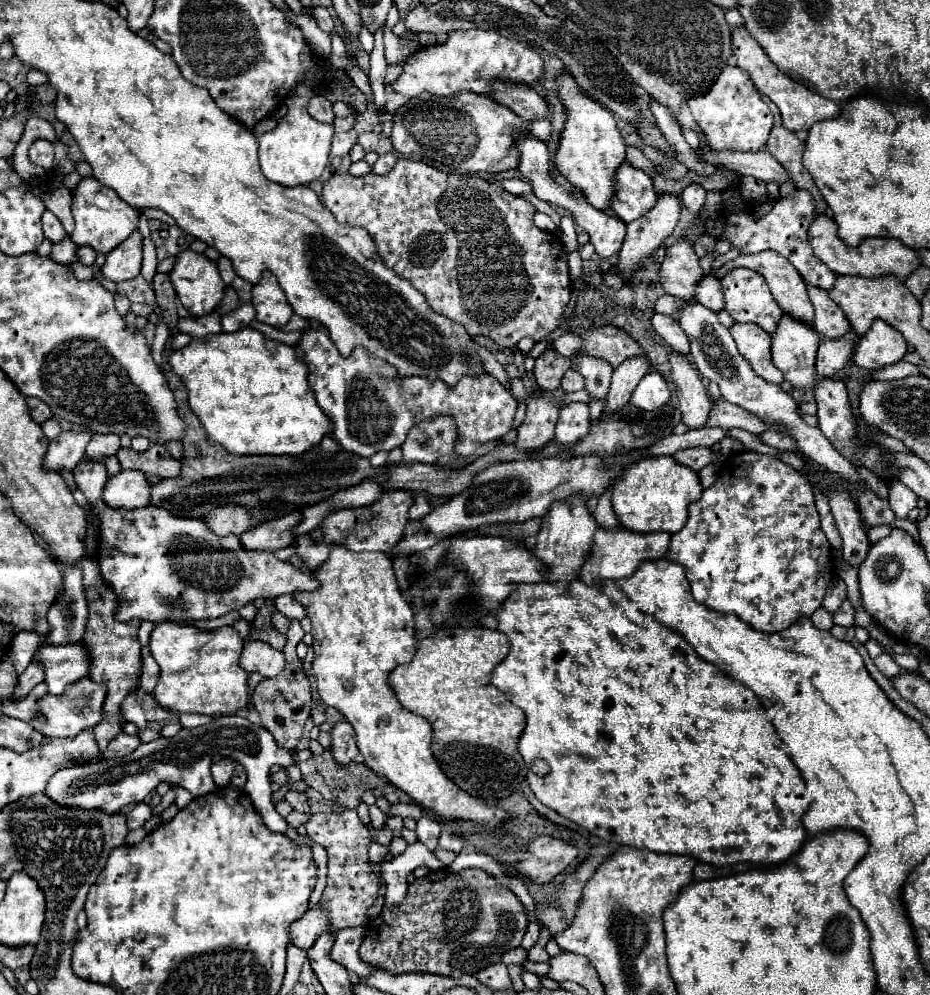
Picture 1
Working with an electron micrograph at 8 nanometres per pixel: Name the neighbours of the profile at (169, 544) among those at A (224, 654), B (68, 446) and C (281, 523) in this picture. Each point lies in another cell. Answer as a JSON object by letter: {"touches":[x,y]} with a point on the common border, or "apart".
{"A":{"touches":[164,621]},"B":{"touches":[77,464]},"C":{"touches":[253,549]}}

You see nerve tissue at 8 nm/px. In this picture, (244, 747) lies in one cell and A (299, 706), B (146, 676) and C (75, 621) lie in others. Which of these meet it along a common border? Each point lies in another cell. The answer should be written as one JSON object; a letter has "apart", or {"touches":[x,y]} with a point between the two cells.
{"A":{"touches":[275,739]},"B":"apart","C":"apart"}

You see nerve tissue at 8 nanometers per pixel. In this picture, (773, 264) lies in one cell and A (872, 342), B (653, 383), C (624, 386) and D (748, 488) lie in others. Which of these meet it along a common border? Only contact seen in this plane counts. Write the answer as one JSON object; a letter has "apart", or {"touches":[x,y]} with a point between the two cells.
{"A":"apart","B":"apart","C":"apart","D":"apart"}

